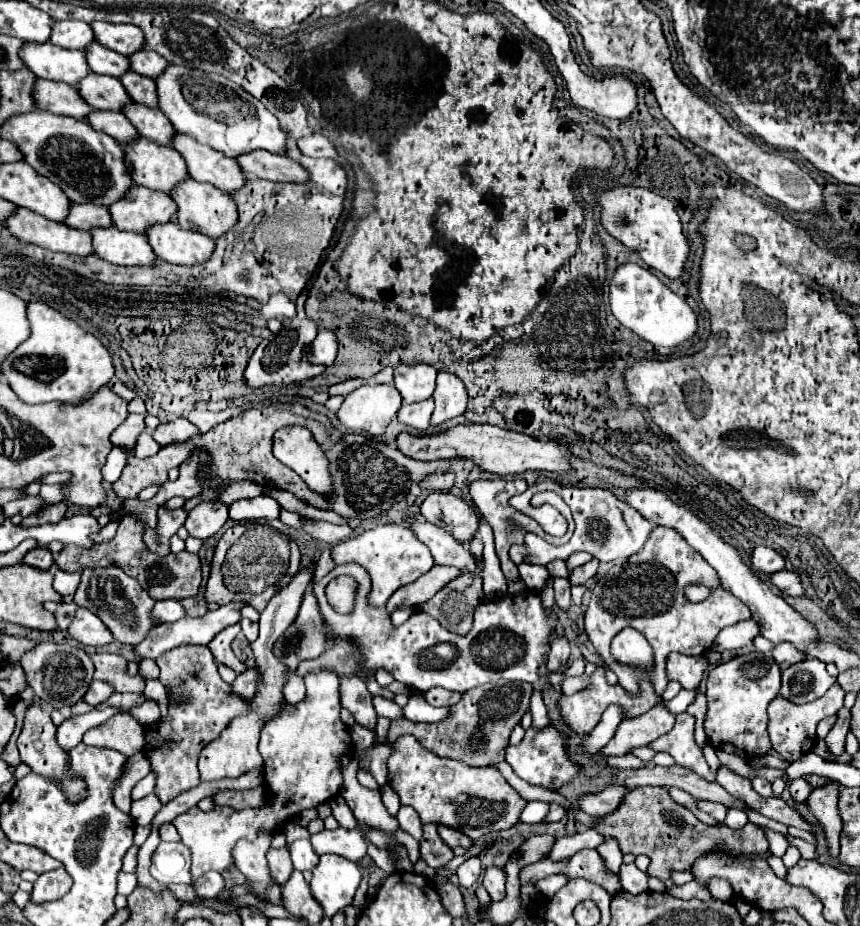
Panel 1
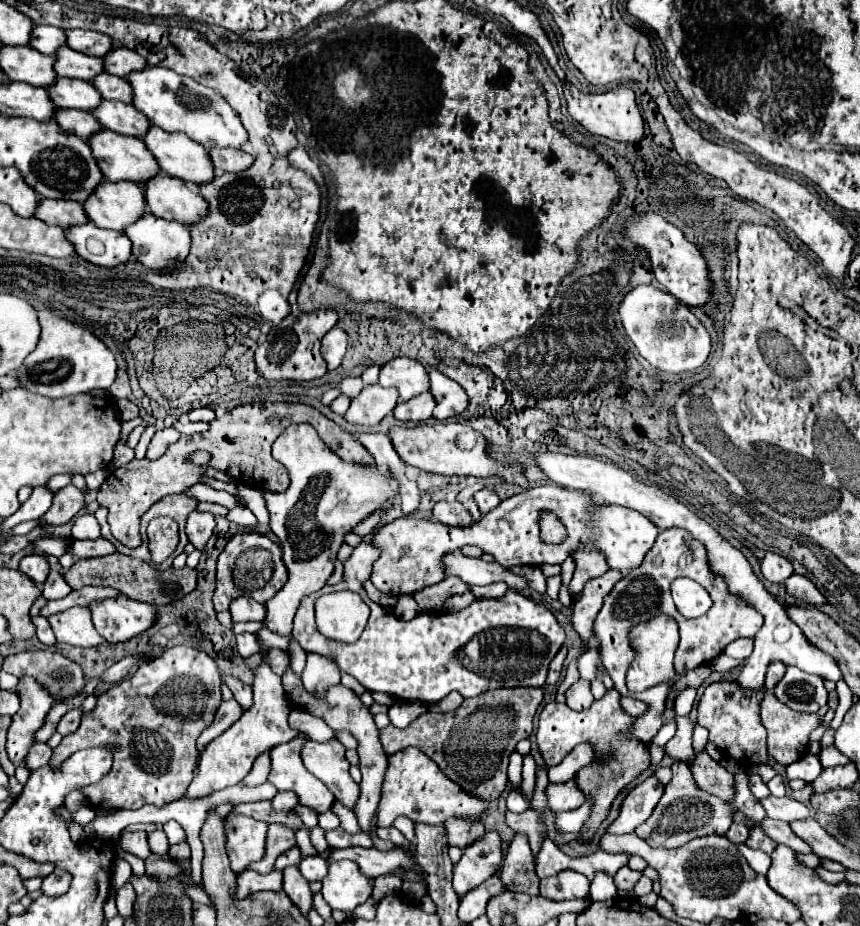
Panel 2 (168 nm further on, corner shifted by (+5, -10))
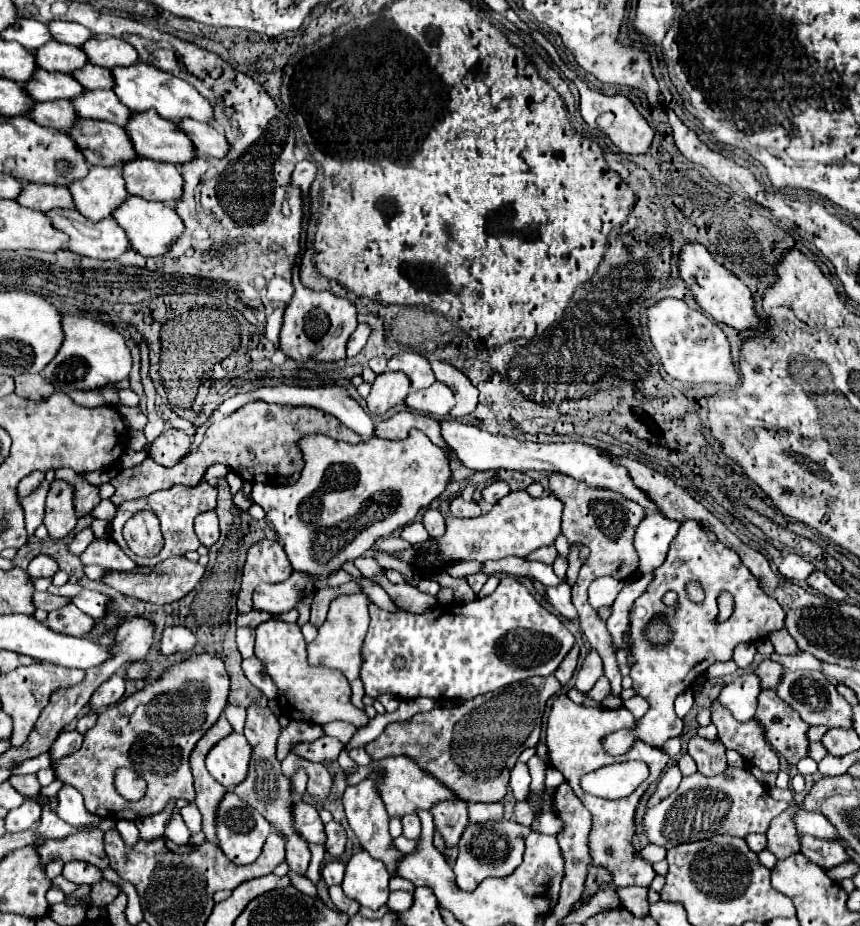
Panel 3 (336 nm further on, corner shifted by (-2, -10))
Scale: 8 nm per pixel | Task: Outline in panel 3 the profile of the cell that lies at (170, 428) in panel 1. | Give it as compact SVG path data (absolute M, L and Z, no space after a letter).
M170 428L152 442L148 456L162 466L174 466L190 450L190 444L192 440L182 430Z

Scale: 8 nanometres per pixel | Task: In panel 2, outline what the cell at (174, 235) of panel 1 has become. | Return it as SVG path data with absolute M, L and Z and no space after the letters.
M145 212L133 226L125 228L133 244L133 256L147 268L169 268L189 254L191 236L179 222L165 222Z

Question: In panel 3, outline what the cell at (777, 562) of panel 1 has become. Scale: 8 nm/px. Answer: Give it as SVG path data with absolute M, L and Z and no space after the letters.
M786 554L778 566L778 572L780 576L784 576L786 580L806 580L810 576L810 572L814 570L814 566L802 558L800 554Z

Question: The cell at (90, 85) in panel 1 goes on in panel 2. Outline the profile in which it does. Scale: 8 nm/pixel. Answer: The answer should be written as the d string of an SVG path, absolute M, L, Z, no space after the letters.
M57 78L53 86L49 86L49 98L59 108L77 108L91 110L101 102L101 94L93 88L91 82L77 82L73 78Z

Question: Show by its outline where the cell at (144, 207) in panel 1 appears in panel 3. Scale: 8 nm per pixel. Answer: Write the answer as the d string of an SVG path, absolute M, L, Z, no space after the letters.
M92 166L88 176L70 186L72 198L76 198L76 210L92 222L112 218L114 210L120 208L130 196L122 170L104 166Z

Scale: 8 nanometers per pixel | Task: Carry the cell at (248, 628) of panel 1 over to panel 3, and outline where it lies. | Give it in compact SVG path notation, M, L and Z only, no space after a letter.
M238 628L236 642L242 658L250 658L254 654L254 630L252 628Z

